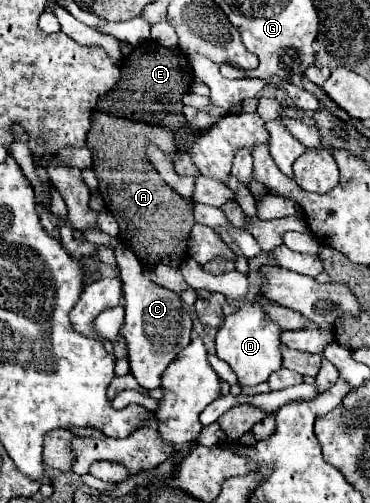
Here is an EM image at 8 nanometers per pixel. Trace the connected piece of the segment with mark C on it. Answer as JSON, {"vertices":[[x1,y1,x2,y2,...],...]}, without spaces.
{"vertices":[[120,243,114,249,114,256,120,269,120,279,124,283,126,323,120,333,128,343,130,371,142,387,156,389,162,383,164,369,190,343,192,319,182,309,184,303,182,303,180,295,154,283,150,279,150,273,144,269,144,265,128,247]]}

